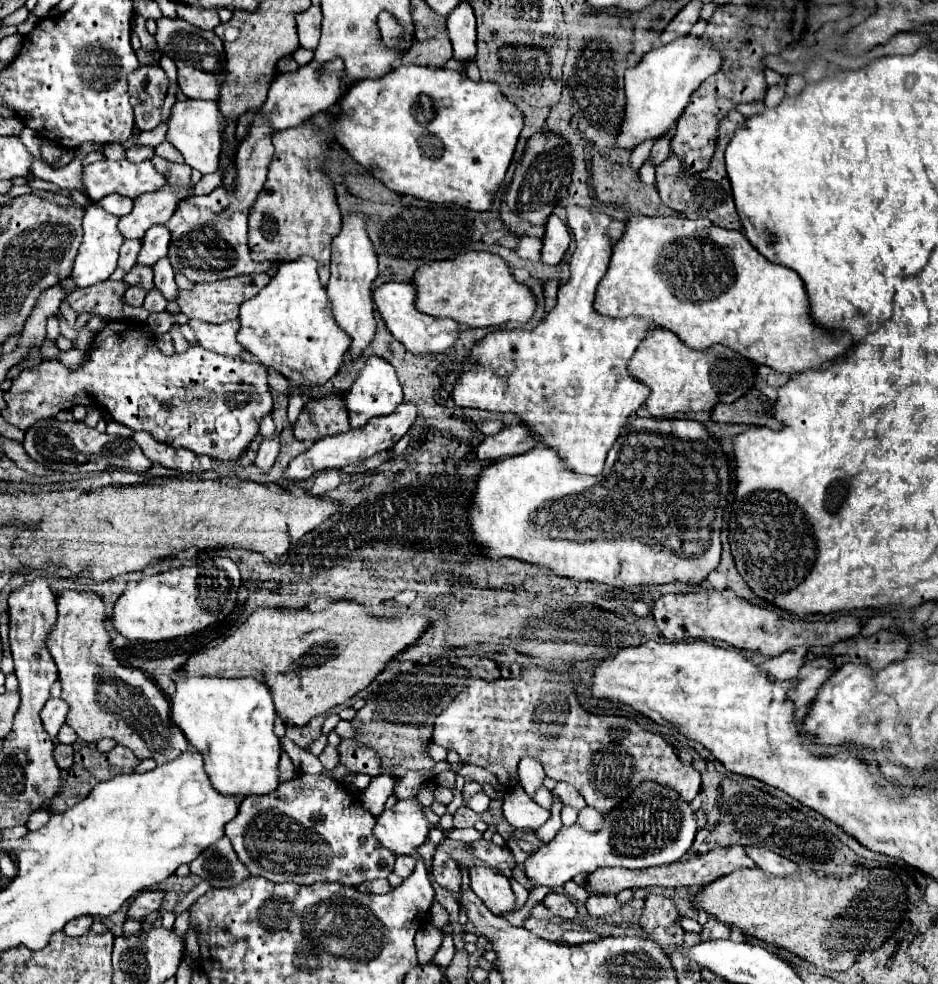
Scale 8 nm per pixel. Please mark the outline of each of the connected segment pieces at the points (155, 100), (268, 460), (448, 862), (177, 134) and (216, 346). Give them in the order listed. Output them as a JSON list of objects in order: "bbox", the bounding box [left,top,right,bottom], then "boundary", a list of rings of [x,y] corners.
[{"bbox":[129,64,165,132],"boundary":[[[143,64],[129,76],[129,96],[135,112],[135,126],[139,132],[153,130],[161,120],[161,106],[165,100],[165,72],[157,64]]]},{"bbox":[255,434,279,474],"boundary":[[[275,434],[273,440],[263,440],[261,446],[259,446],[259,452],[257,452],[257,458],[255,458],[255,464],[257,468],[261,468],[263,474],[267,474],[275,462],[279,454],[279,434]]]},{"bbox":[431,850,461,894],"boundary":[[[443,850],[435,852],[431,874],[433,874],[433,878],[439,886],[447,888],[453,894],[459,892],[459,888],[461,888],[461,868],[451,860],[451,856],[447,852],[443,852]]]},{"bbox":[167,100,221,174],"boundary":[[[177,100],[171,108],[167,142],[171,142],[185,158],[185,162],[199,170],[201,174],[217,172],[219,168],[219,148],[221,148],[221,118],[217,102],[207,100]]]},{"bbox":[189,320,241,356],"boundary":[[[189,320],[189,326],[195,332],[197,344],[205,350],[225,354],[225,356],[239,356],[241,346],[235,340],[239,330],[239,320],[229,320],[223,324],[207,324],[205,320]]]}]

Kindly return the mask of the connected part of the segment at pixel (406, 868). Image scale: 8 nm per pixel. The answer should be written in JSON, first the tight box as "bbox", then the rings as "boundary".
{"bbox":[395,856,415,878],"boundary":[[[397,856],[397,862],[395,862],[395,874],[399,876],[399,878],[407,878],[407,876],[411,876],[411,872],[413,872],[413,868],[415,868],[415,858],[413,856]]]}

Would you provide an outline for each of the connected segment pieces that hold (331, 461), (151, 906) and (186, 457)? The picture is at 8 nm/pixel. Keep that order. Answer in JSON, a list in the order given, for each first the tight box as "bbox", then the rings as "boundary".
[{"bbox":[283,402,417,482],"boundary":[[[403,402],[403,404],[397,406],[397,410],[393,414],[383,416],[383,418],[373,418],[363,428],[323,438],[323,440],[315,442],[303,454],[299,454],[297,458],[293,458],[289,462],[289,466],[287,466],[287,470],[283,472],[283,478],[287,482],[303,482],[303,480],[311,478],[319,470],[341,468],[341,466],[347,466],[347,464],[361,462],[361,460],[365,460],[365,458],[369,458],[369,456],[373,456],[373,454],[377,454],[381,450],[389,450],[389,448],[393,448],[393,444],[397,444],[403,438],[403,434],[411,428],[411,424],[415,422],[415,418],[417,418],[417,406]]]},{"bbox":[127,890,163,924],"boundary":[[[147,890],[147,892],[137,894],[127,910],[127,920],[137,920],[139,924],[143,924],[151,912],[159,910],[161,898],[163,898],[163,894],[157,890],[151,890],[151,892]]]},{"bbox":[133,432,205,474],"boundary":[[[135,432],[133,440],[143,448],[143,454],[165,468],[171,470],[179,470],[179,472],[187,472],[187,474],[201,474],[205,472],[201,466],[197,466],[197,454],[183,450],[183,448],[173,448],[167,444],[161,444],[157,440],[153,440],[147,432]]]}]

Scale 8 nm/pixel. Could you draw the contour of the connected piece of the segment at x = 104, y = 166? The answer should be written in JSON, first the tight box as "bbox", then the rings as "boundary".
{"bbox":[85,160,165,202],"boundary":[[[101,160],[85,166],[85,188],[89,198],[95,202],[109,196],[121,194],[127,198],[139,198],[143,192],[153,192],[165,186],[165,178],[155,170],[151,160],[133,164],[129,160]]]}

